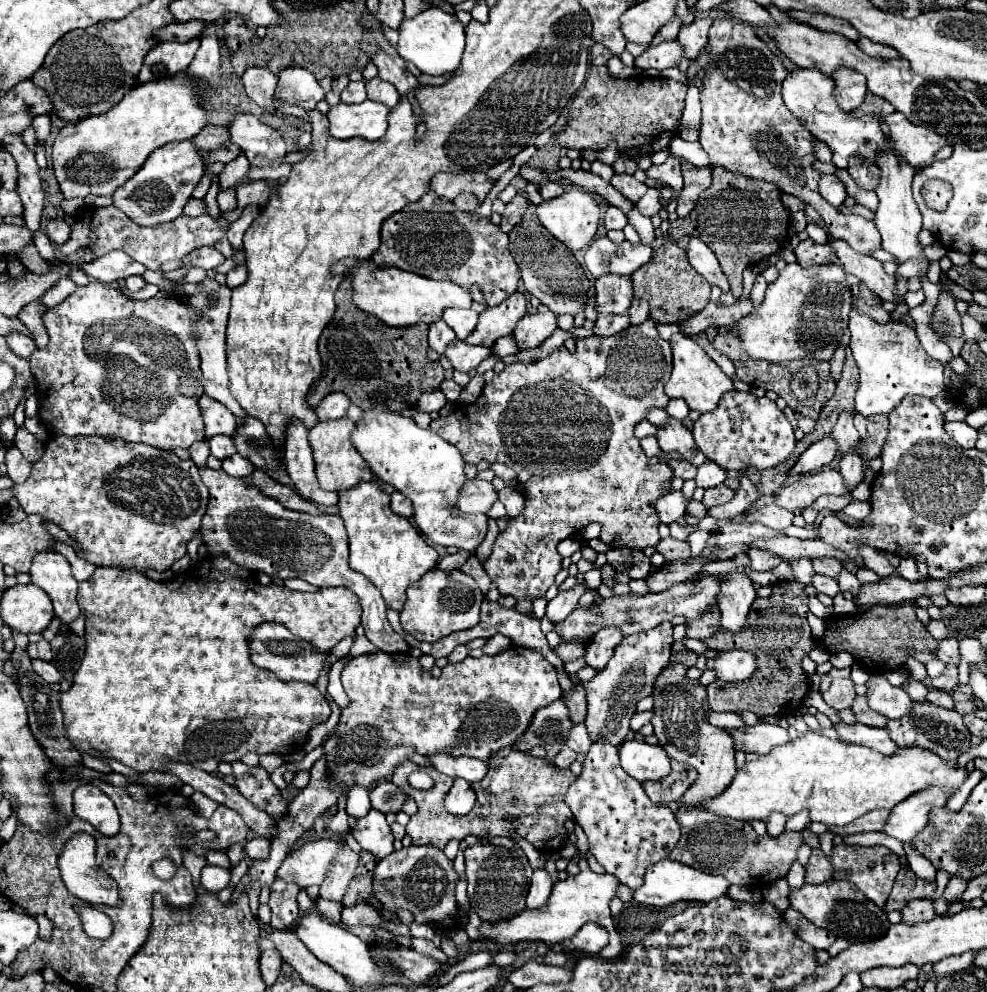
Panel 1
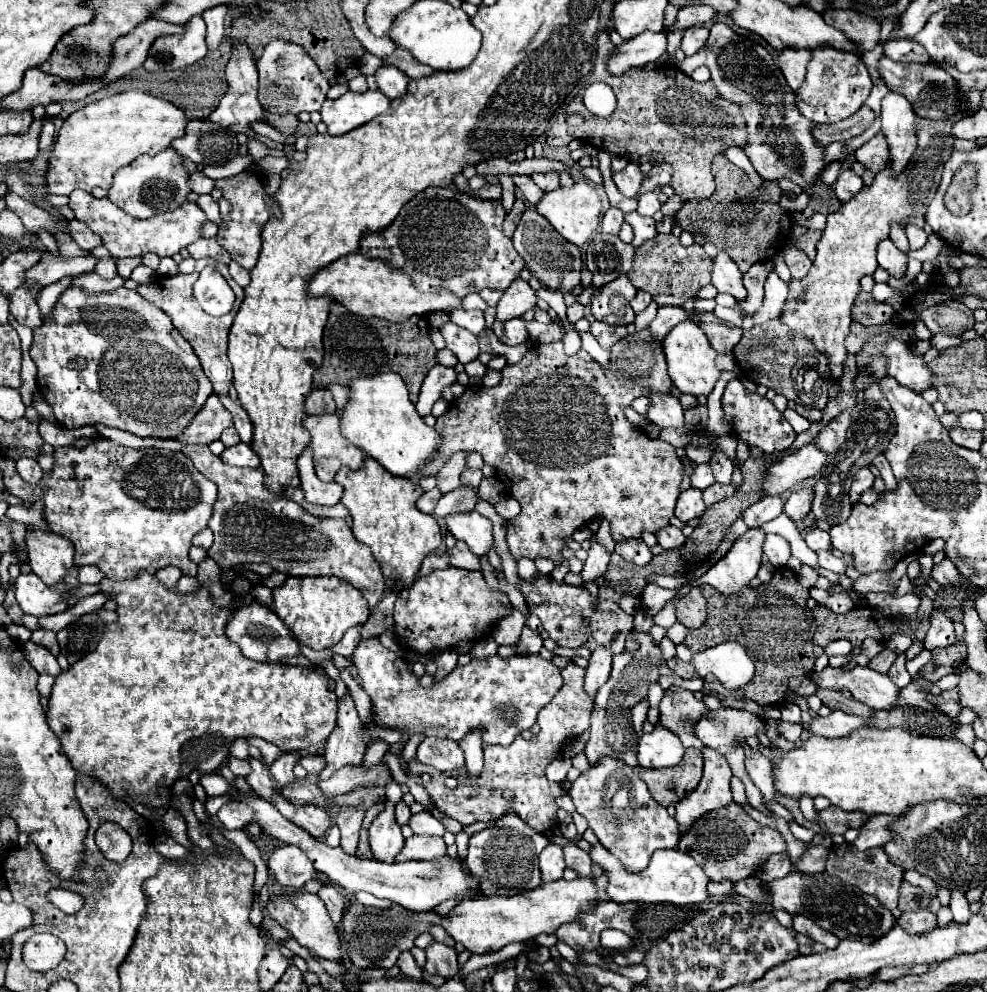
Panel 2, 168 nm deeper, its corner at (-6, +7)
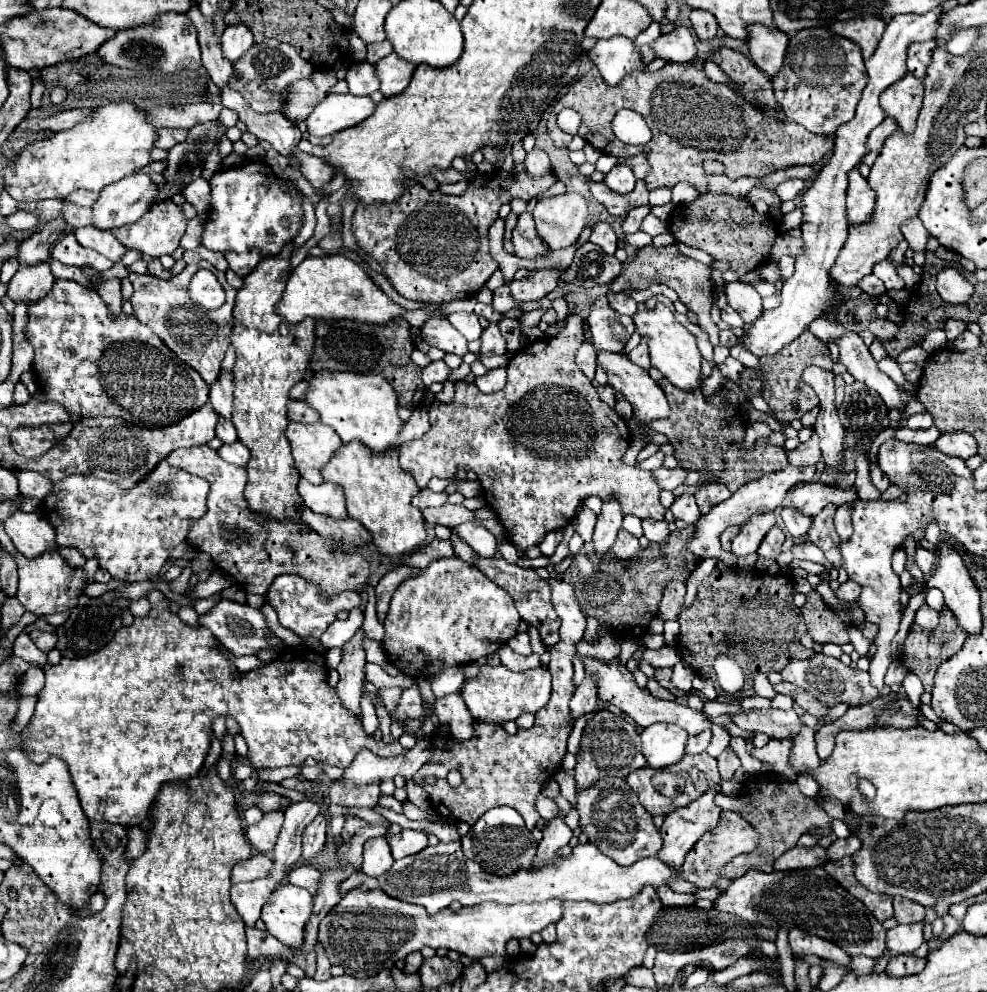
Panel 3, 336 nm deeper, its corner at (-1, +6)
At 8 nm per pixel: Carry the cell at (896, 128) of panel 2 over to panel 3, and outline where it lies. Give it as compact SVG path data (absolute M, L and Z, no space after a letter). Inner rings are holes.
M906 74L880 94L880 106L888 118L896 122L896 128L904 134L912 134L916 128L918 110L922 106L924 86L922 80Z

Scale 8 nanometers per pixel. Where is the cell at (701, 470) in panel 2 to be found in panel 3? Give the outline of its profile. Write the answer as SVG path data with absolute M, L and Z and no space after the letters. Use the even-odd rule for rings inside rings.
M658 468L654 470L654 476L658 478L658 484L664 486L664 490L674 490L676 486L682 486L686 482L686 476L688 476L688 470L686 468L674 468L674 470L668 470L668 468Z

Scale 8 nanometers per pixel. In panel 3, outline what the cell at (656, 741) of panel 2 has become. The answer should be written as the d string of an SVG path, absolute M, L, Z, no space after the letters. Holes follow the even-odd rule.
M652 724L644 728L640 736L642 736L642 754L650 768L660 770L682 760L688 734L680 726Z

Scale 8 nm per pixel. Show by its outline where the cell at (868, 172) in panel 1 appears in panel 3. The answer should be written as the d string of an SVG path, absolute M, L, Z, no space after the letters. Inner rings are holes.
M884 118L884 122L870 132L870 136L866 140L866 150L868 152L872 152L872 150L878 150L880 152L882 146L884 146L884 140L890 134L894 134L894 122L892 122L892 118Z

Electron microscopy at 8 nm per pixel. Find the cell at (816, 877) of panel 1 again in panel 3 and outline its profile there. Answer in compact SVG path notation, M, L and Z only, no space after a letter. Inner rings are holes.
M812 846L812 848L790 848L788 852L784 852L776 864L774 870L798 870L798 868L814 868L814 866L822 866L826 862L826 850L820 846Z

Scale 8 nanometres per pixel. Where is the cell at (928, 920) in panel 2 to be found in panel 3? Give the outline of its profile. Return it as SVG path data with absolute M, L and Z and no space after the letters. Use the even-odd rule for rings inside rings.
M898 924L888 930L886 934L886 946L898 954L910 954L924 942L922 936L922 924Z

